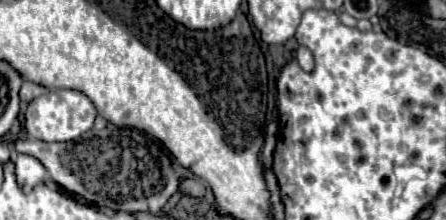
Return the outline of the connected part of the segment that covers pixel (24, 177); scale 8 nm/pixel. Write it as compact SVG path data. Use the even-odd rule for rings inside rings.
M20 153L16 157L16 179L18 179L18 185L28 193L34 185L42 183L44 177L46 177L46 167L32 155L24 155Z

